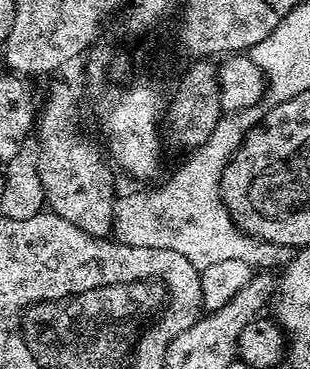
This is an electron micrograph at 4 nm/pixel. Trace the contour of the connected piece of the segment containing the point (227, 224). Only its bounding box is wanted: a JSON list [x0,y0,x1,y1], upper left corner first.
[114,108,293,271]

